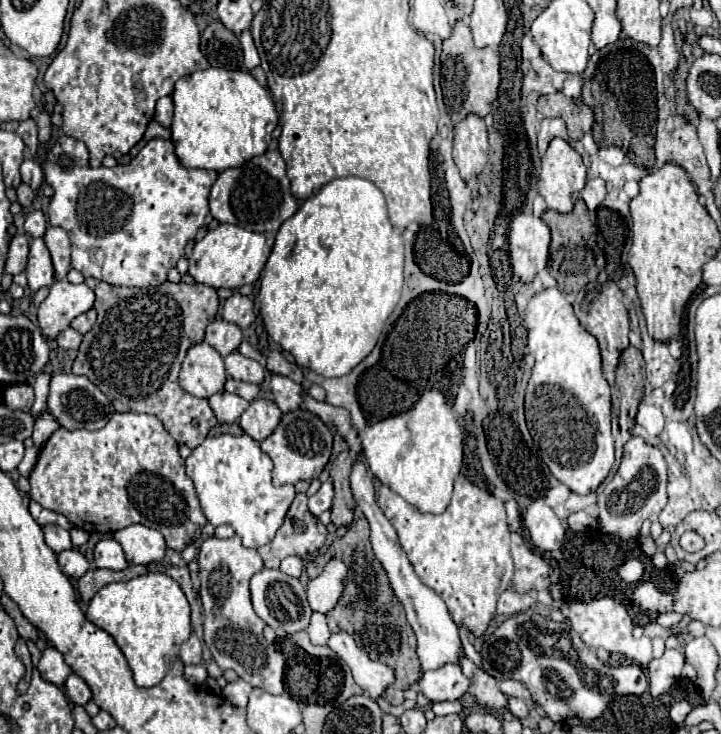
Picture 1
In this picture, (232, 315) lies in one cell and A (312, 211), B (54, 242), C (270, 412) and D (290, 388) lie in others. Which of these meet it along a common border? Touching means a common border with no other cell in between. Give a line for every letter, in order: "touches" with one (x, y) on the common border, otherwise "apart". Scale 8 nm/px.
A: touches (255, 305)
B: apart
C: apart
D: apart

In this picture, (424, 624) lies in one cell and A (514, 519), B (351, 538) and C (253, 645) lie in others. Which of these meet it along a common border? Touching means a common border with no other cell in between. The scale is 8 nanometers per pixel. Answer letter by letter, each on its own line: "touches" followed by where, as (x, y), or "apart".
A: apart
B: touches (393, 591)
C: apart

